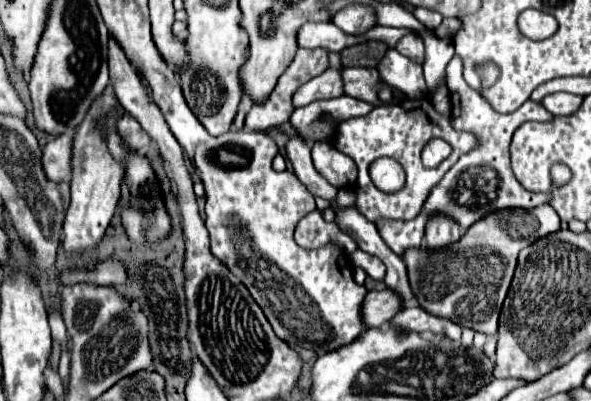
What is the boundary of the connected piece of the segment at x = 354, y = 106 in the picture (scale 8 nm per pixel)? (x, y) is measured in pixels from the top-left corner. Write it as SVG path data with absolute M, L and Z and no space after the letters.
M342 95L336 99L322 99L306 107L294 109L290 117L290 125L296 129L298 137L302 137L308 143L328 141L338 123L352 119L352 117L368 115L374 107L376 105L358 101L348 95Z

